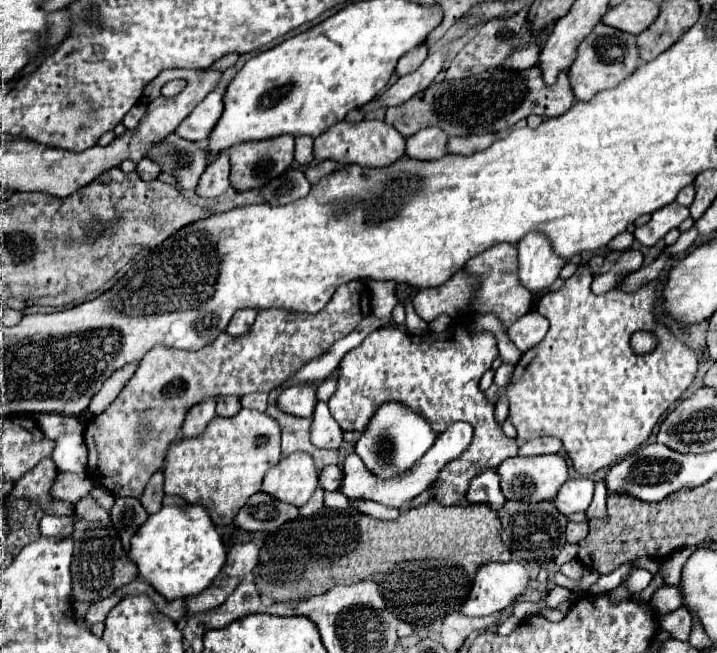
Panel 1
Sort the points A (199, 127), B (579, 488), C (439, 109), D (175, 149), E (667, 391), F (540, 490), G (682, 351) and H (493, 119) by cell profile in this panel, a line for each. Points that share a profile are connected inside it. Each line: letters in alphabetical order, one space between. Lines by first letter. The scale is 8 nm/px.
A
B
C H
D
E G
F

